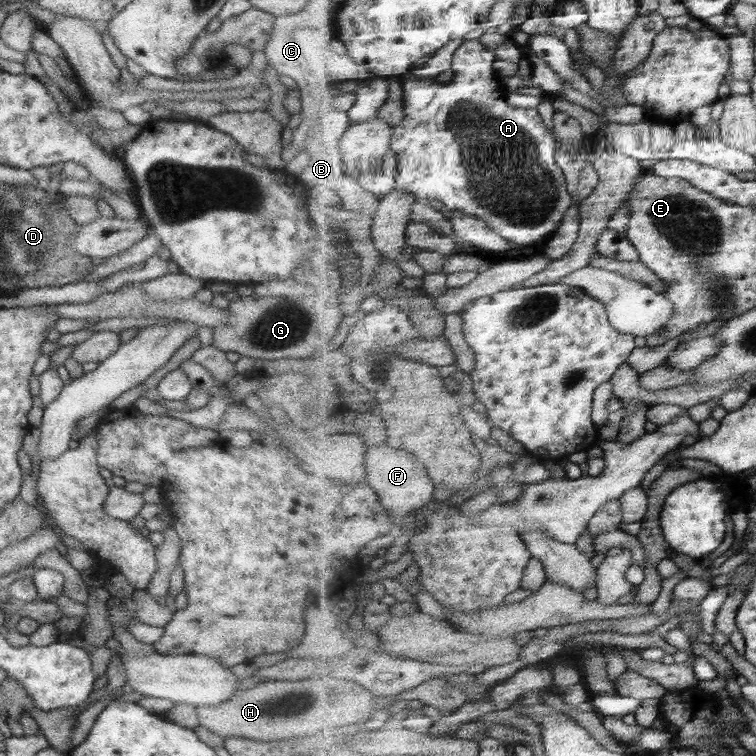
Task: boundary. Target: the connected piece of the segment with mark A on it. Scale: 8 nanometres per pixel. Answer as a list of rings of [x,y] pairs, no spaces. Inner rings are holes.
[[[478,39],[469,40],[465,41],[455,51],[452,62],[453,78],[448,84],[436,84],[432,80],[416,78],[412,71],[403,76],[402,86],[403,90],[405,90],[405,97],[403,97],[405,115],[403,121],[394,127],[394,137],[391,144],[392,150],[397,153],[399,165],[399,172],[395,177],[394,188],[401,191],[401,193],[403,191],[413,193],[415,194],[415,198],[419,200],[437,199],[442,202],[445,208],[451,211],[457,209],[463,211],[463,213],[473,214],[485,220],[497,234],[501,234],[509,242],[513,242],[516,246],[529,246],[537,242],[547,242],[554,236],[559,227],[563,225],[567,211],[571,209],[571,206],[574,206],[574,199],[569,194],[569,190],[567,190],[567,182],[565,182],[563,170],[557,166],[557,160],[555,160],[556,140],[553,138],[554,134],[545,126],[545,122],[543,122],[541,114],[537,112],[537,108],[524,110],[513,108],[513,106],[507,104],[505,98],[508,92],[503,81],[495,74],[495,68],[493,68],[493,63],[497,58],[496,52],[487,49]]]

